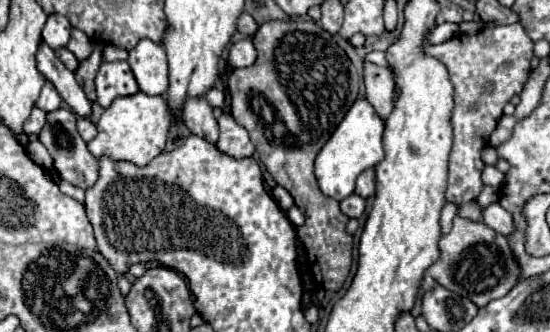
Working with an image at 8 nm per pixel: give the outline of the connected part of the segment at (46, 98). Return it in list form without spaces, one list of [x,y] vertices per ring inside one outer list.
[[[46,82],[44,88],[42,88],[42,92],[40,92],[40,98],[38,98],[36,106],[40,110],[44,110],[44,112],[52,112],[52,110],[60,108],[60,102],[62,102],[62,98],[60,98],[58,90],[54,88],[54,84],[52,82]]]

